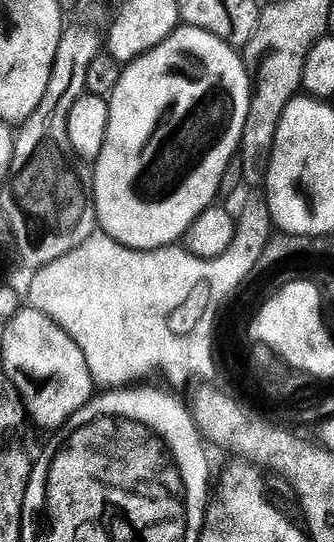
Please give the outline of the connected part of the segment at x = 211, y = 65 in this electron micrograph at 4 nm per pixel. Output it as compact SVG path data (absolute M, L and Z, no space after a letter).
M180 26L165 42L161 42L153 50L138 58L122 69L122 76L115 91L109 97L111 114L109 116L109 130L107 141L99 159L94 161L95 172L95 200L99 208L99 223L106 235L125 247L135 248L137 251L151 252L158 248L172 247L182 241L191 228L191 224L198 216L216 203L215 195L223 188L226 168L239 147L244 143L247 124L250 118L251 97L253 93L253 76L247 73L243 60L238 56L236 49L219 36L214 36L204 28Z

